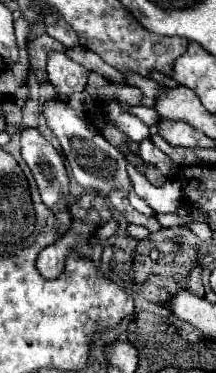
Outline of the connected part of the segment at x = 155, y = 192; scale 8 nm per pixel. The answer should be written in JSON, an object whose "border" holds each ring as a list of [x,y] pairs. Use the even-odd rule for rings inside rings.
{"border":[[[128,163],[128,175],[130,175],[132,183],[134,183],[136,195],[140,199],[144,199],[156,213],[178,213],[178,209],[182,205],[182,191],[180,191],[178,181],[166,179],[160,187],[154,187],[130,163]]]}

